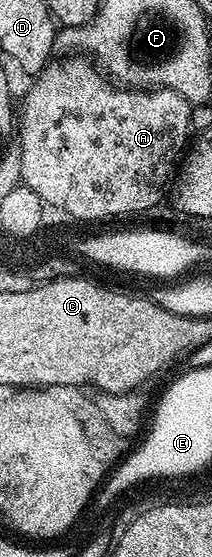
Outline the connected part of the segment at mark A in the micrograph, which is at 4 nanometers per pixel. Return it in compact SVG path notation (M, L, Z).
M74 53L69 57L62 57L62 60L57 63L57 61L51 61L47 63L46 67L41 71L39 75L33 80L34 83L30 88L26 91L26 100L21 100L20 103L20 114L16 119L16 140L18 139L18 143L16 143L16 149L20 153L20 173L22 174L22 183L28 189L32 189L32 193L36 193L36 197L40 197L43 201L43 204L47 208L55 207L58 211L63 211L66 215L71 215L74 219L114 219L117 215L138 215L141 211L150 211L154 206L157 205L158 202L162 199L162 194L167 194L168 184L171 182L172 176L175 174L176 168L179 166L180 160L183 158L184 152L188 147L188 140L192 135L192 128L190 126L190 109L192 106L191 100L185 99L182 96L182 92L180 91L172 91L168 87L159 87L157 89L145 89L146 91L126 91L130 89L123 89L121 86L115 85L85 54L82 53Z

